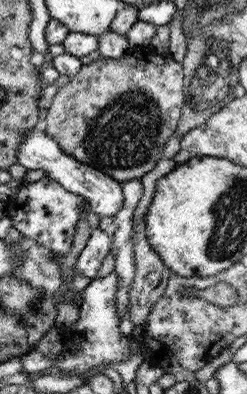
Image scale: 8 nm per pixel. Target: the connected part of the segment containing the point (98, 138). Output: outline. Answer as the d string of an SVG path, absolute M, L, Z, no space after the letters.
M150 46L127 52L118 59L100 56L90 64L82 63L82 68L70 78L70 82L58 88L44 119L45 132L66 155L99 169L118 182L141 178L165 157L164 146L176 132L184 109L183 87L182 64L171 55L159 56Z

